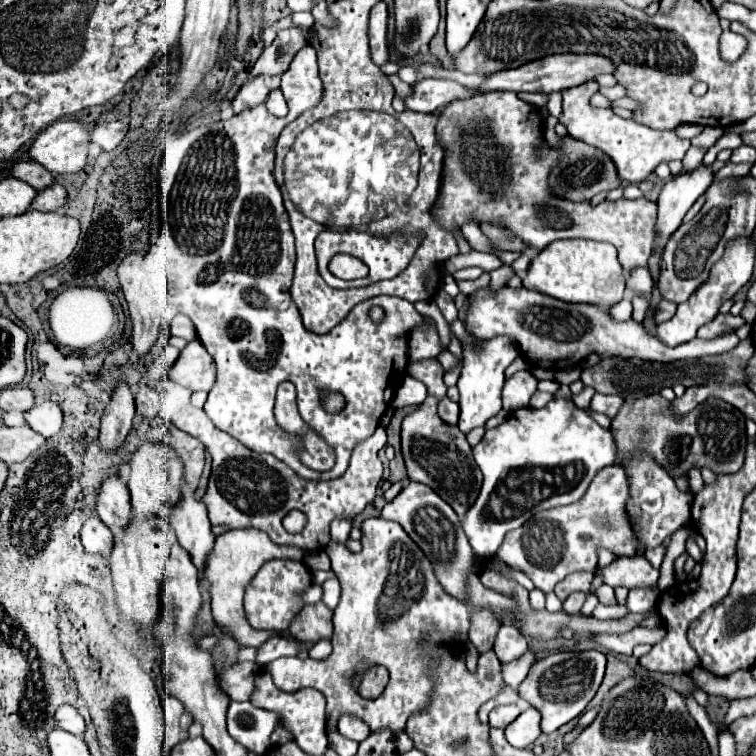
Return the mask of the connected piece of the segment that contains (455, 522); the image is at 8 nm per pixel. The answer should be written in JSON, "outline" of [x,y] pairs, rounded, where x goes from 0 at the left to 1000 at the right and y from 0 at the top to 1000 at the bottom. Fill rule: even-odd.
{"outline":[[[542,638],[532,646],[532,651],[508,669],[505,683],[511,688],[526,690],[537,706],[556,722],[556,728],[574,743],[579,767],[585,775],[603,791],[616,791],[616,759],[624,749],[624,725],[608,698],[608,688],[603,677],[563,640]],[[595,743],[595,746],[585,746]]]}

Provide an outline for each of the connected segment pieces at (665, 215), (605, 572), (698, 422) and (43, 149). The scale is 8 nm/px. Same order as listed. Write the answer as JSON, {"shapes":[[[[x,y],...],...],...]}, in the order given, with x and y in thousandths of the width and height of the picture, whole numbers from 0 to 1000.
{"shapes":[[[[926,214],[918,225],[878,243],[870,262],[870,291],[865,325],[881,325],[886,310],[897,304],[910,275],[934,254],[944,238],[944,220]]],[[[852,735],[839,738],[817,738],[802,751],[794,751],[799,770],[810,778],[825,775],[831,780],[836,778],[860,778],[870,770],[870,754],[862,751],[862,746]]],[[[862,521],[849,529],[839,529],[836,534],[825,534],[810,558],[810,571],[820,593],[817,614],[836,595],[857,595],[892,632],[905,630],[915,616],[937,616],[942,624],[968,627],[984,614],[984,558],[987,553],[979,542],[971,542],[971,537],[966,537],[963,532],[952,532],[950,526],[929,534],[897,558],[884,542],[884,529],[878,529],[873,521]]],[[[77,159],[50,177],[40,193],[40,206],[69,230],[93,230],[114,220],[116,193],[119,177],[106,161]]]]}

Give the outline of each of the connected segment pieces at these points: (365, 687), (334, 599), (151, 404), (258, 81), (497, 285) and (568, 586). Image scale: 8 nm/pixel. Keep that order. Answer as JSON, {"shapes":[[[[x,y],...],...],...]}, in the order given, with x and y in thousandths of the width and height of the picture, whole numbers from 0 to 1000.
{"shapes":[[[[492,881],[492,886],[487,886],[479,894],[474,918],[479,923],[500,923],[511,910],[511,905],[513,905],[513,886],[508,881]]],[[[434,765],[434,767],[429,770],[426,796],[429,796],[437,807],[442,807],[444,799],[447,799],[447,794],[450,794],[450,770],[447,770],[444,765]]],[[[185,505],[183,516],[180,516],[180,537],[183,537],[183,545],[188,550],[196,550],[196,553],[212,550],[209,521],[201,513],[196,513],[190,505]]],[[[331,101],[328,108],[315,119],[315,124],[307,132],[310,148],[320,148],[323,143],[339,140],[354,130],[354,114],[349,108],[349,101]]],[[[661,352],[659,357],[648,360],[648,365],[651,365],[651,370],[646,376],[646,384],[656,386],[656,384],[664,384],[672,376],[672,370],[680,365],[680,357],[677,357],[677,352]]],[[[759,757],[759,759],[749,762],[743,770],[738,770],[733,783],[741,794],[746,794],[754,783],[765,783],[765,780],[767,783],[780,783],[778,780],[780,772],[783,772],[783,759],[780,757]]]]}

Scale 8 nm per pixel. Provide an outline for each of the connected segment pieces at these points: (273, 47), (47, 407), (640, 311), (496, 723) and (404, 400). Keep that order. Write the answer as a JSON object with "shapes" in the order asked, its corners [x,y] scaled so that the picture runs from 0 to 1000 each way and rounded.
{"shapes":[[[[386,34],[381,40],[370,40],[362,56],[357,61],[349,61],[349,69],[331,90],[331,98],[376,98],[392,69],[405,58],[407,56],[397,37]]],[[[53,532],[32,545],[34,561],[58,579],[71,577],[82,563],[82,542],[71,532]]],[[[836,392],[836,405],[839,405],[836,421],[841,426],[847,426],[847,421],[852,421],[852,415],[854,415],[854,405],[860,405],[860,397],[852,392]]],[[[683,931],[659,934],[648,942],[648,960],[651,963],[669,963],[675,955],[680,955],[688,944],[688,937]]],[[[537,500],[532,511],[524,516],[516,540],[534,540],[534,537],[556,537],[563,529],[563,511],[558,511],[553,503]]]]}

